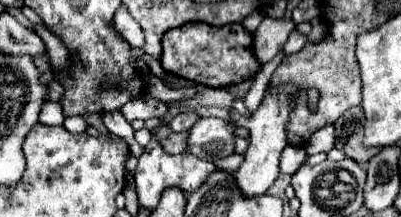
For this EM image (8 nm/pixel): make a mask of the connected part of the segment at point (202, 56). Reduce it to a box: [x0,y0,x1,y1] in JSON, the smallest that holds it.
[162,23,260,87]

